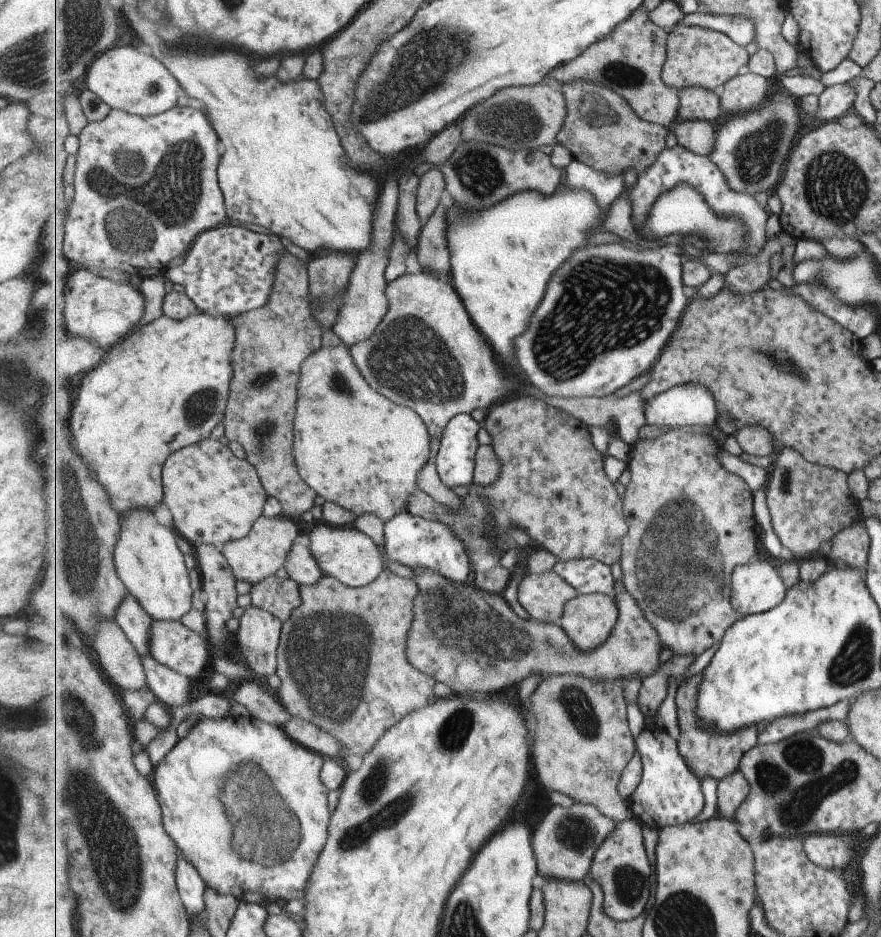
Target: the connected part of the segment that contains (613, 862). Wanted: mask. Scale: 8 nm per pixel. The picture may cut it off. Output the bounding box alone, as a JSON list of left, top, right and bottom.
[590,818,653,921]

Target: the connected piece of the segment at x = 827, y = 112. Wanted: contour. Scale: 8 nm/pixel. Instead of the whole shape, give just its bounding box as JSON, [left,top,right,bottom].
[814,83,853,122]

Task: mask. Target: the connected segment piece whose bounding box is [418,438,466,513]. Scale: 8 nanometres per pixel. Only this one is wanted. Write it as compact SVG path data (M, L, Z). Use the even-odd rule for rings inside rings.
M431 438L431 452L429 452L429 460L427 464L423 464L423 468L419 470L418 488L432 496L439 504L448 507L451 513L459 513L457 509L461 504L466 506L466 500L461 496L457 496L450 486L447 486L440 477L438 471L438 452L440 449L440 439Z

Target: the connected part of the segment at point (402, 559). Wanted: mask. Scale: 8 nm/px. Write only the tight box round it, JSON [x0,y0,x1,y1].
[384,512,470,583]

